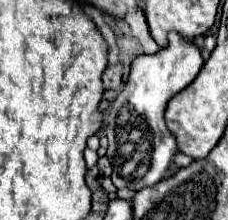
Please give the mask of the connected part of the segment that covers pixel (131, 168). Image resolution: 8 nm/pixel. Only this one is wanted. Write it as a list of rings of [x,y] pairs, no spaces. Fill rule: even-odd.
[[[168,36],[168,42],[168,48],[152,56],[142,54],[134,58],[130,76],[104,118],[104,132],[108,138],[106,156],[112,164],[110,178],[116,188],[142,190],[144,186],[164,180],[178,152],[176,136],[166,128],[164,112],[168,100],[194,82],[204,60],[192,42],[180,40],[180,36]]]

